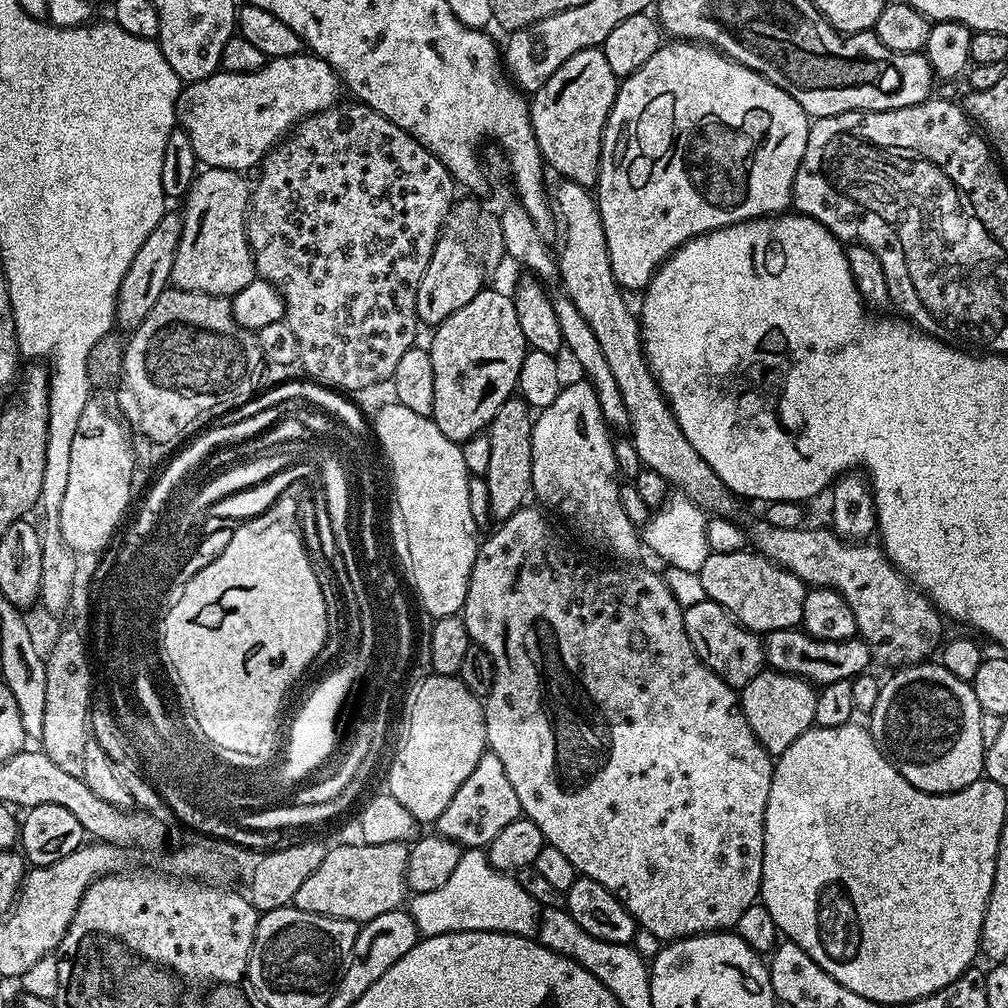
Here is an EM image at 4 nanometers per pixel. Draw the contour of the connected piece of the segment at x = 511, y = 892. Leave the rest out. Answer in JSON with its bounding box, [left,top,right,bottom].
[406,848,541,937]

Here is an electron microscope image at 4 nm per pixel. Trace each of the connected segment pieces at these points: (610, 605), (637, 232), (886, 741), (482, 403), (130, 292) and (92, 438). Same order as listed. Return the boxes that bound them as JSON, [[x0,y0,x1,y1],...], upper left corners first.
[[462,506,773,942],[594,42,810,289],[870,662,984,792],[430,286,529,442],[115,211,184,330],[60,399,136,554]]

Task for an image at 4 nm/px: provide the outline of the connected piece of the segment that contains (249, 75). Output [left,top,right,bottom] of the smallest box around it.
[176,54,341,174]

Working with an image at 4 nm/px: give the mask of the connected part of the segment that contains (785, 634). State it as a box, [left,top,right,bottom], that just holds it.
[763,627,872,686]

